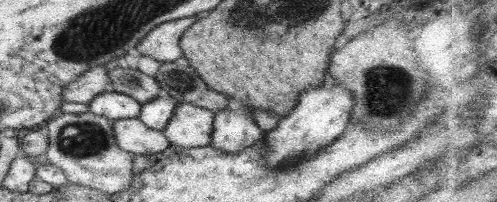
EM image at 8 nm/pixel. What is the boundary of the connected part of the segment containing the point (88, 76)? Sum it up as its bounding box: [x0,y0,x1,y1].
[62,66,110,104]

